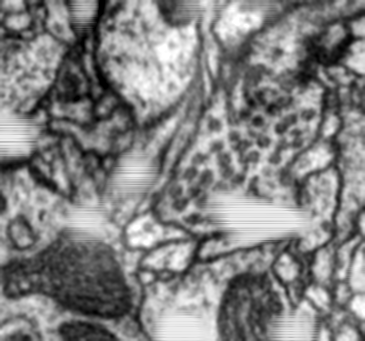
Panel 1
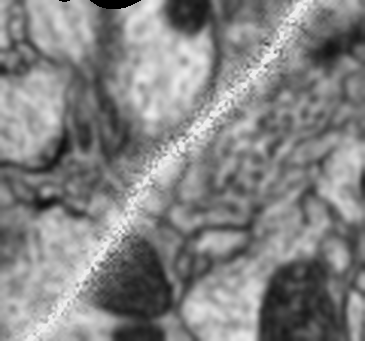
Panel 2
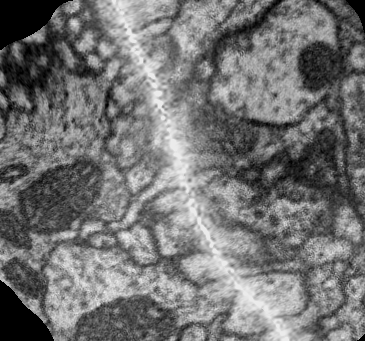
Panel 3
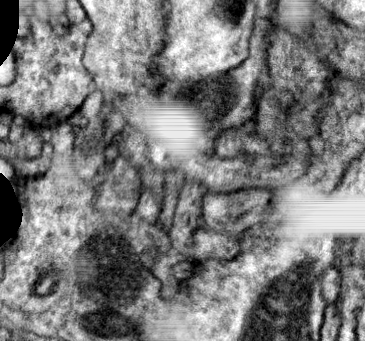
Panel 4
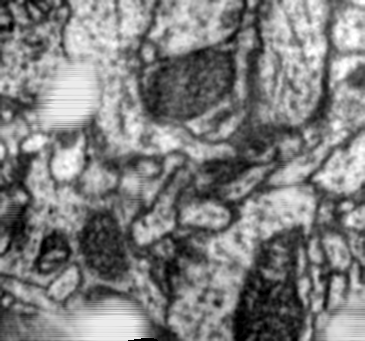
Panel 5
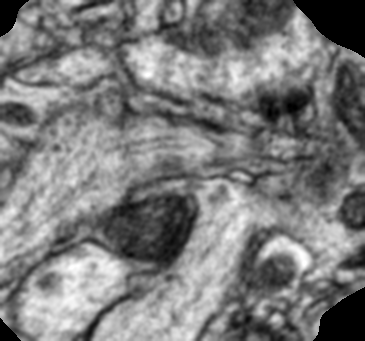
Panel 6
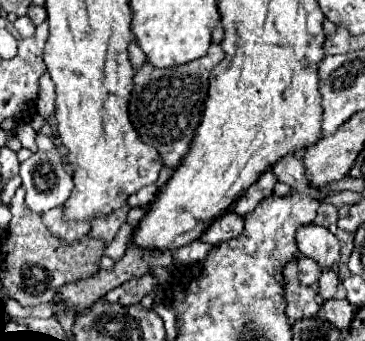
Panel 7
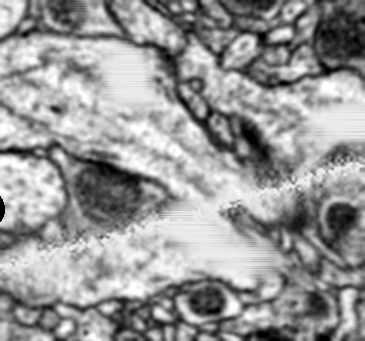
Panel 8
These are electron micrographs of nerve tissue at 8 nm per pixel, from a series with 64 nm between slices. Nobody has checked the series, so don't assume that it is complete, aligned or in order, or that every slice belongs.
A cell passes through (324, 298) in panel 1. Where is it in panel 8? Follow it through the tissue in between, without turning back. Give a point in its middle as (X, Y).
(244, 50)

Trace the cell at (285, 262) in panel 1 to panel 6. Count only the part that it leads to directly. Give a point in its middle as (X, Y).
(172, 14)

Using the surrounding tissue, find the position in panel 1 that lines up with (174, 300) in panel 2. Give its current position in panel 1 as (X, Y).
(132, 304)

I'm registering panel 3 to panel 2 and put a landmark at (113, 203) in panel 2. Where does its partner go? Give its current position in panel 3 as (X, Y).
(137, 138)

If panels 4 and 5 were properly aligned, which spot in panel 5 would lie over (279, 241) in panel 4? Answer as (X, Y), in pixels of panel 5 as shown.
(256, 215)

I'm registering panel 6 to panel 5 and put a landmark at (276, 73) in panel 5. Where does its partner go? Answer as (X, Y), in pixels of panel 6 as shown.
(84, 181)

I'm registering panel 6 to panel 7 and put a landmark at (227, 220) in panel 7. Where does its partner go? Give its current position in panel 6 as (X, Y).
(193, 108)

